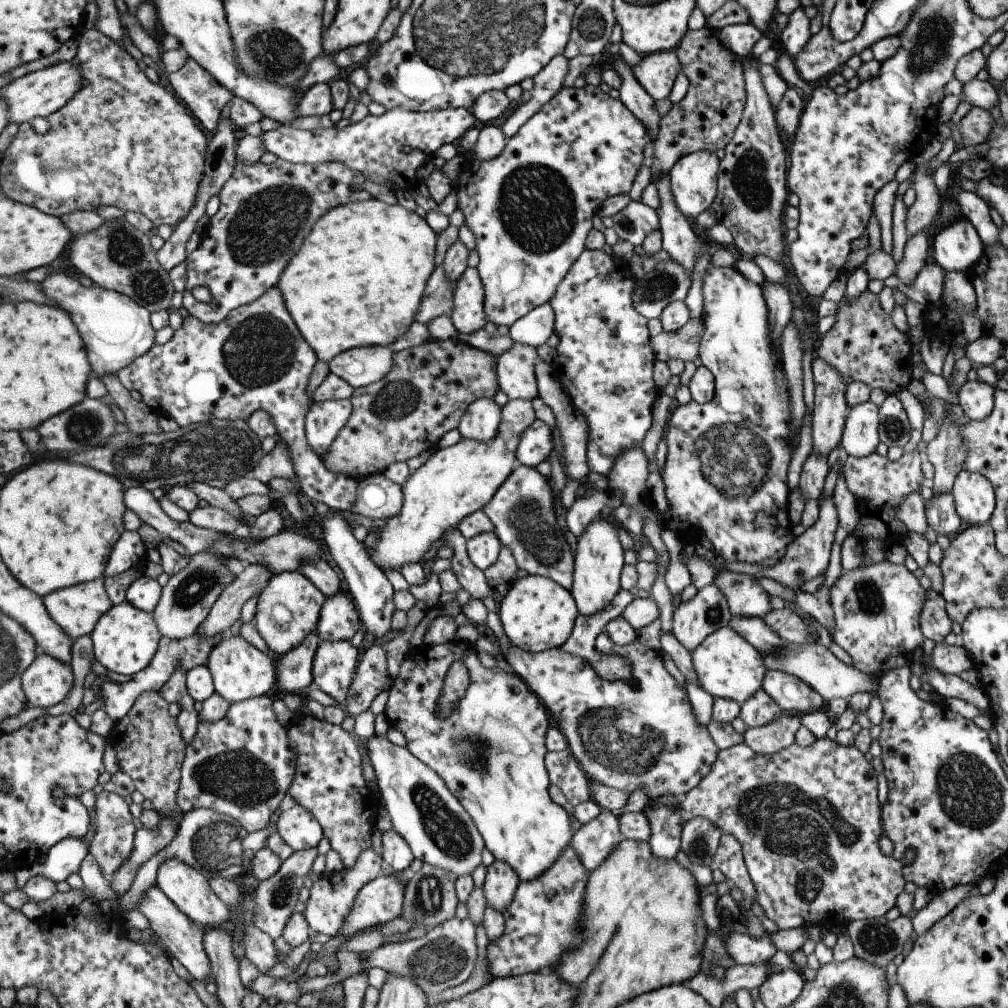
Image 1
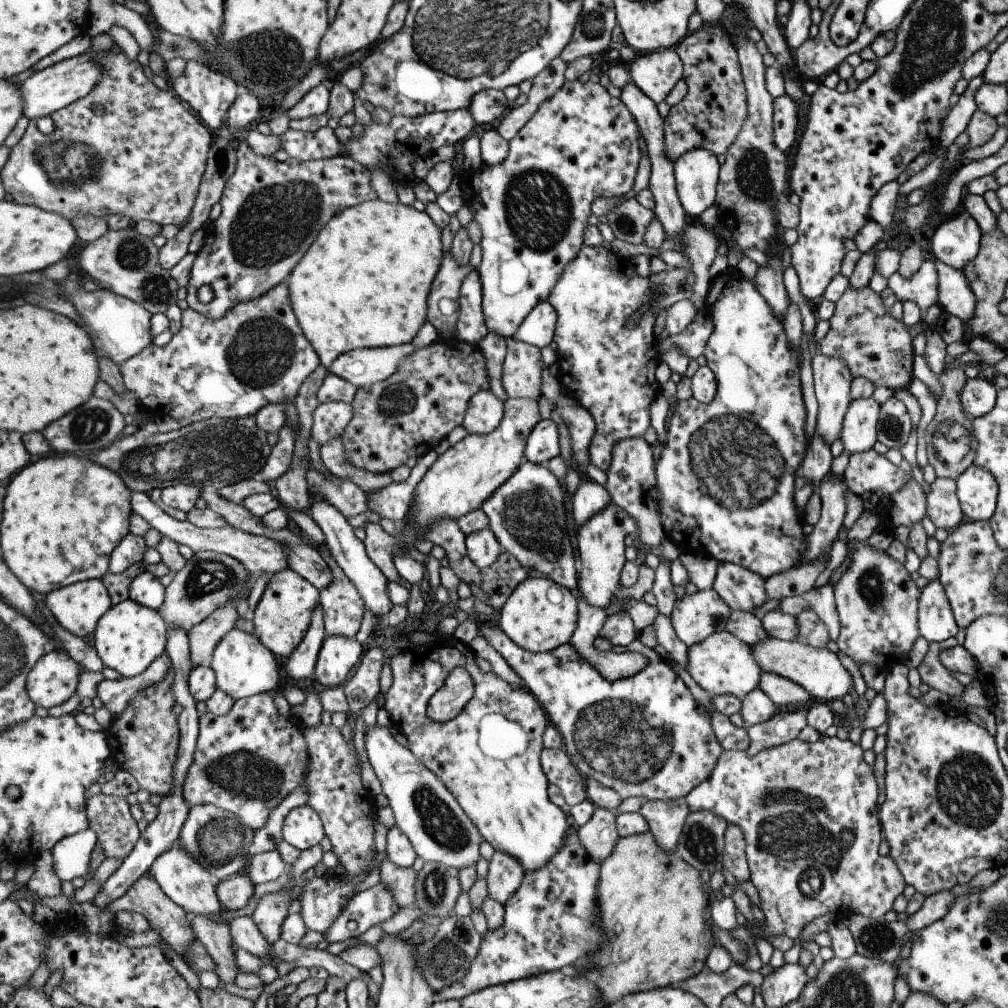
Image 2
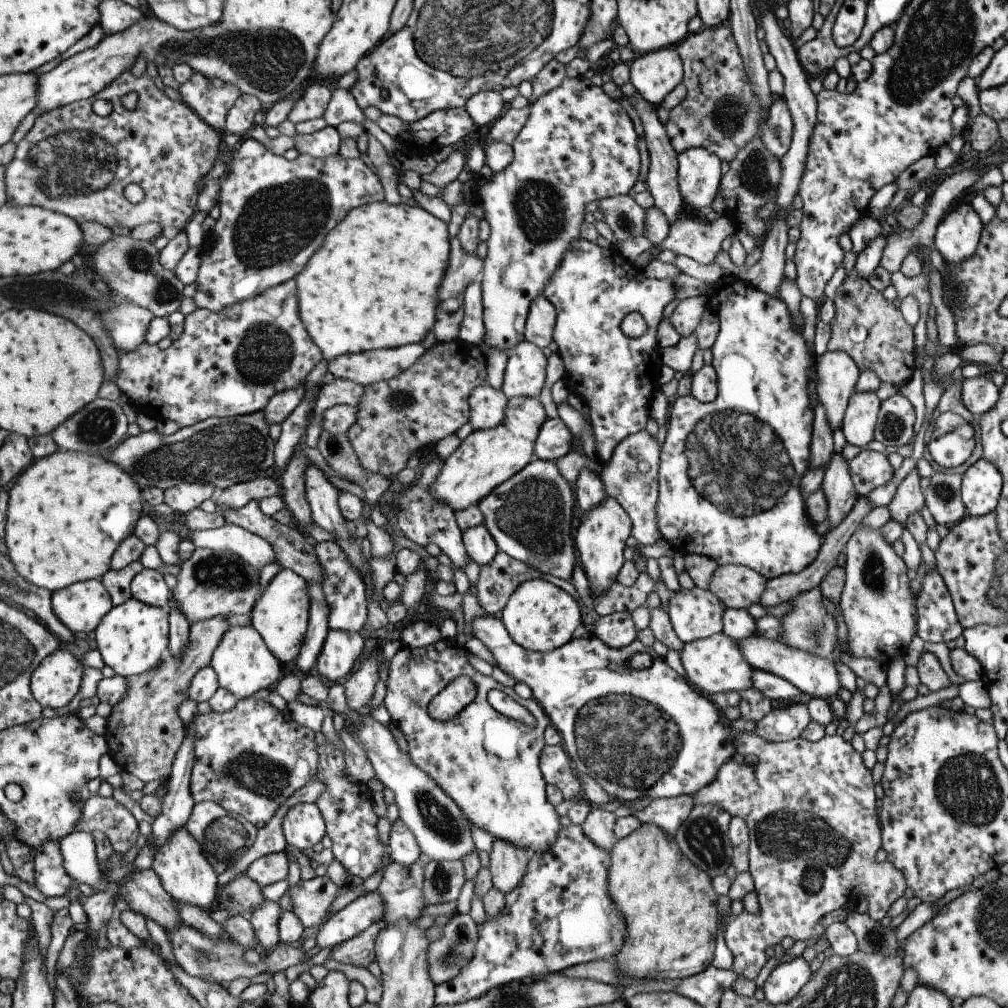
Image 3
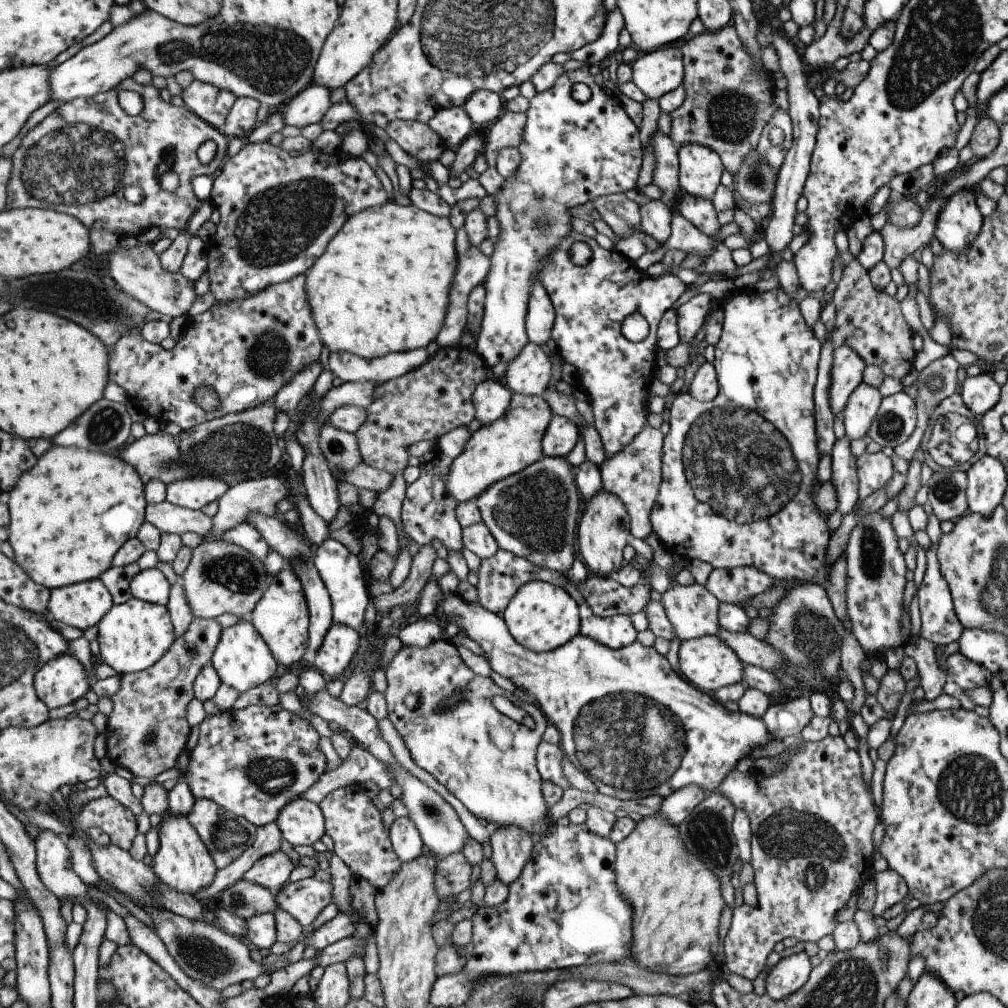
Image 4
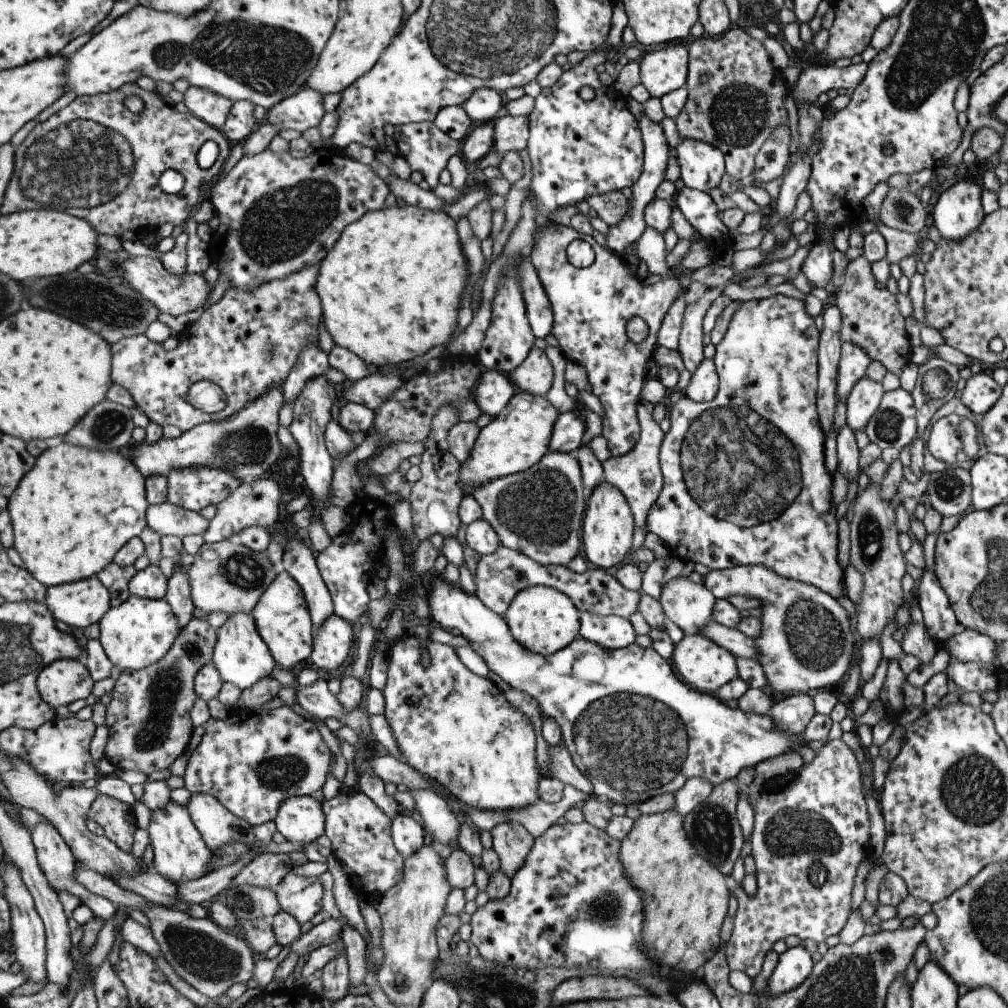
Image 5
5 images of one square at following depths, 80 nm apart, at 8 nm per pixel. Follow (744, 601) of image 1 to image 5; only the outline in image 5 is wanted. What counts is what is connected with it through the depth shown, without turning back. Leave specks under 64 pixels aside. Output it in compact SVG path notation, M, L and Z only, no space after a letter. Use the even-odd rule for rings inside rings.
M757 564L738 565L724 570L709 569L702 584L715 599L748 597L751 602L757 602L756 607L761 608L761 634L755 639L756 662L765 674L769 694L787 696L806 693L809 690L828 689L846 678L854 642L852 617L829 594L818 590L814 585L781 578L779 574L773 574L769 568Z

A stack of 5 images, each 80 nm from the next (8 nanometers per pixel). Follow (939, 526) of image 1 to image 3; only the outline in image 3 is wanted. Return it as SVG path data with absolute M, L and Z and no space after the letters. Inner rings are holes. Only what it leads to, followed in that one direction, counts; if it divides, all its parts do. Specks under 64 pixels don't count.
M933 472L929 486L923 490L924 506L929 510L936 525L949 528L966 517L960 500L961 475Z

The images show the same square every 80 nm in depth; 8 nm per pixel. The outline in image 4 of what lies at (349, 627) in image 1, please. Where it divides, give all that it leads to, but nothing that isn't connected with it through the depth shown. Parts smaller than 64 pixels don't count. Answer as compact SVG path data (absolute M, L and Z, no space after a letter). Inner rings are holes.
M329 540L315 547L313 559L332 596L335 624L350 626L357 631L364 630L365 613L368 612L372 596L369 594L368 581L365 578L366 572L361 566L361 558L357 554L353 554L341 542Z

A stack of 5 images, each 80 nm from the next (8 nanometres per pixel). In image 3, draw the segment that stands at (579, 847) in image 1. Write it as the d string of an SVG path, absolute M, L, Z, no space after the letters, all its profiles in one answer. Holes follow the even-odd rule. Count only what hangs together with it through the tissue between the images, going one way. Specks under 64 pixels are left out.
M592 807L581 825L583 834L603 850L611 850L616 838L613 834L615 816L609 810Z

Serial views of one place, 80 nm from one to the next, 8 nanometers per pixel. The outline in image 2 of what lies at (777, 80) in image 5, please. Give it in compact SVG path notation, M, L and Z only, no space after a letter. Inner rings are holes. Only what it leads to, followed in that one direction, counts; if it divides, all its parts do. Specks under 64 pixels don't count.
M704 24L700 30L688 33L674 48L682 64L685 97L669 108L663 118L663 150L673 163L689 150L706 149L713 155L723 154L747 116L745 90L736 49L729 38L728 26Z

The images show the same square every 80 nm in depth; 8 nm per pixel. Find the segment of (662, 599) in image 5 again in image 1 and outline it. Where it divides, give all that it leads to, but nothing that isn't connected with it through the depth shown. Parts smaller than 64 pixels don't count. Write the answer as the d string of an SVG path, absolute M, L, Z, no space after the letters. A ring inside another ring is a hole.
M712 583L674 608L670 632L691 653L709 634L727 626L730 619L727 602Z

